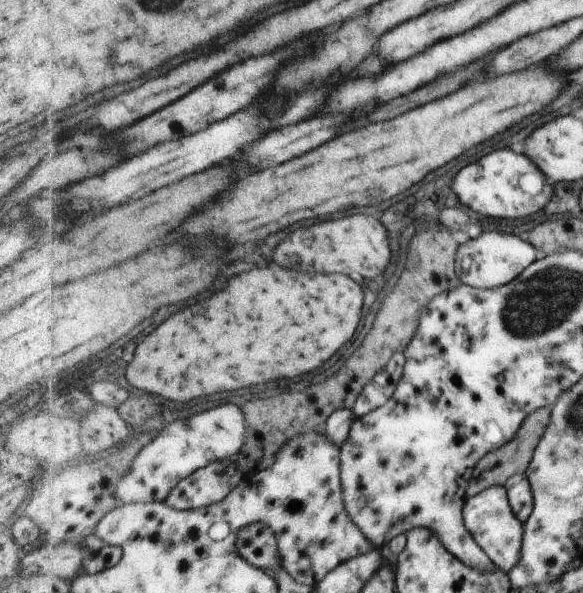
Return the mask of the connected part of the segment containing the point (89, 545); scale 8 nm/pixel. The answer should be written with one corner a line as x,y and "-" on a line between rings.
92,533
84,539
81,545
80,549
85,559
81,566
88,574
100,573
122,561
122,546
108,544

